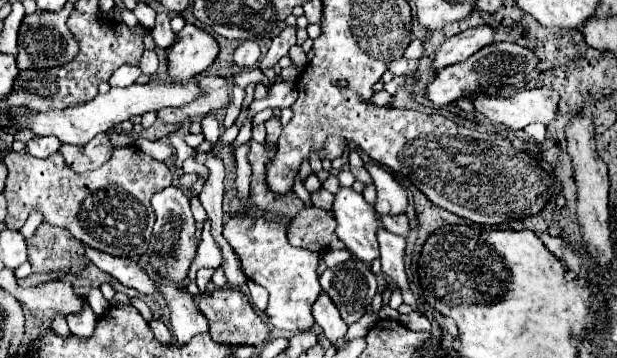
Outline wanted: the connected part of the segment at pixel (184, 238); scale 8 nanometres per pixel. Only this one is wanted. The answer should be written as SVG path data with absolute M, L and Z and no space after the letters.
M167 186L167 188L163 188L163 192L157 192L151 198L151 206L157 214L157 220L155 220L151 244L147 250L149 264L153 266L155 274L161 280L165 280L169 284L183 282L183 272L189 272L191 262L195 260L193 250L199 246L197 238L195 238L195 220L193 220L191 208L189 208L189 196L179 186Z

